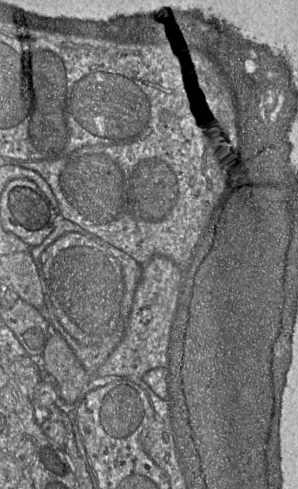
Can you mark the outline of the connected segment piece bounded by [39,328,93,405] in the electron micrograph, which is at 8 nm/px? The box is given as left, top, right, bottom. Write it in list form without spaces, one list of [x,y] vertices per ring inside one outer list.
[[[52,328],[51,335],[39,363],[42,368],[42,373],[49,377],[55,384],[58,396],[60,395],[68,404],[76,404],[85,395],[83,394],[83,390],[93,375],[85,370],[65,339],[58,332],[52,330]]]

